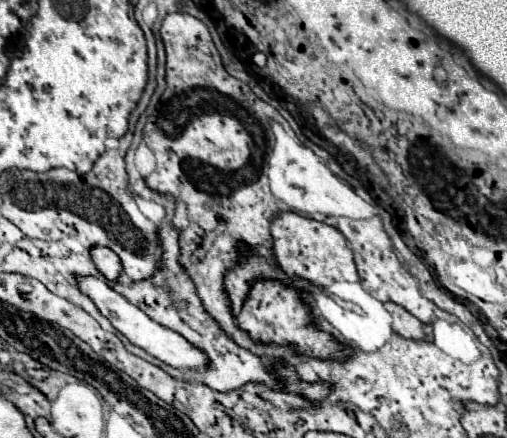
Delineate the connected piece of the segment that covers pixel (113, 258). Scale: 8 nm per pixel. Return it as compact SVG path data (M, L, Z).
M92 246L92 248L90 248L90 256L92 256L96 268L98 268L108 280L118 278L122 266L120 266L118 256L116 256L110 248L106 248L106 246Z

